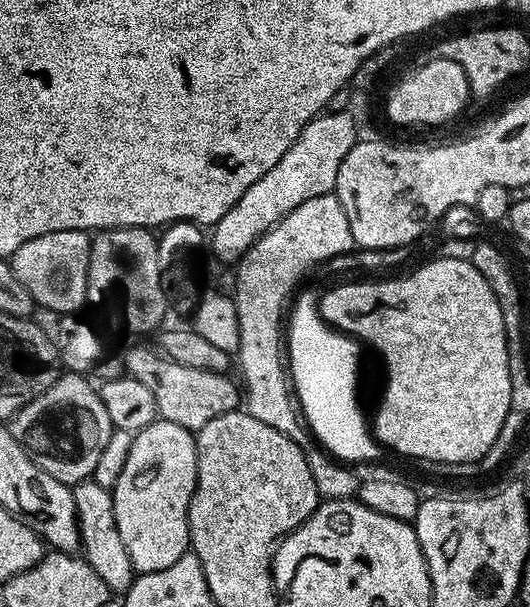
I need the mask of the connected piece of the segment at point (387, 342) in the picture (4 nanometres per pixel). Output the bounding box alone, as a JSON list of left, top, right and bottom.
[318,258,512,463]

